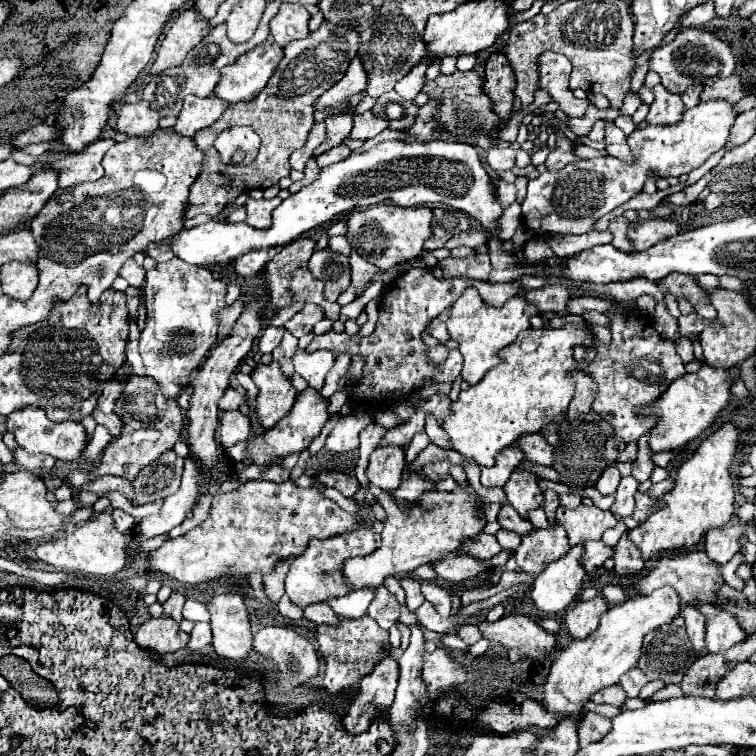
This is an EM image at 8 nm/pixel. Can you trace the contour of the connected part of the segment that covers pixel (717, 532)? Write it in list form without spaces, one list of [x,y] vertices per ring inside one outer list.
[[[725,526],[725,528],[711,528],[705,534],[705,554],[717,562],[717,564],[727,564],[733,554],[741,548],[739,538],[745,536],[743,526]]]

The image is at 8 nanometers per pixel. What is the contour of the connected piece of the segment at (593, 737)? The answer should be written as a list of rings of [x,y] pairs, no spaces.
[[[585,712],[585,718],[581,720],[581,728],[579,728],[579,744],[585,746],[585,744],[601,740],[601,736],[609,732],[609,724],[611,720],[605,718],[603,714]]]

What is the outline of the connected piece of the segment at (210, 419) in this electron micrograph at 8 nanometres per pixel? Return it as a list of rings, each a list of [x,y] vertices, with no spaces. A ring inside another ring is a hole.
[[[249,302],[243,310],[243,314],[239,316],[233,332],[229,334],[229,338],[225,338],[217,348],[213,348],[211,356],[207,358],[207,362],[201,366],[201,370],[191,378],[191,386],[195,388],[195,394],[191,396],[191,406],[187,410],[187,444],[189,444],[189,450],[193,454],[197,454],[199,458],[199,464],[203,468],[211,468],[215,462],[217,462],[217,444],[215,444],[215,428],[217,428],[217,404],[223,396],[223,392],[227,390],[229,386],[229,376],[237,370],[239,362],[247,356],[247,352],[251,350],[253,346],[253,340],[259,336],[259,330],[261,330],[261,312],[263,304],[257,304],[257,302]]]

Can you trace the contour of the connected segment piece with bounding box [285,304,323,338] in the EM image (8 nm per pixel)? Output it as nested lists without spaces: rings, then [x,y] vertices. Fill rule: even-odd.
[[[305,304],[287,324],[285,328],[291,330],[291,334],[295,338],[301,338],[305,336],[307,332],[313,330],[313,326],[323,320],[323,308],[317,308],[317,304]]]

